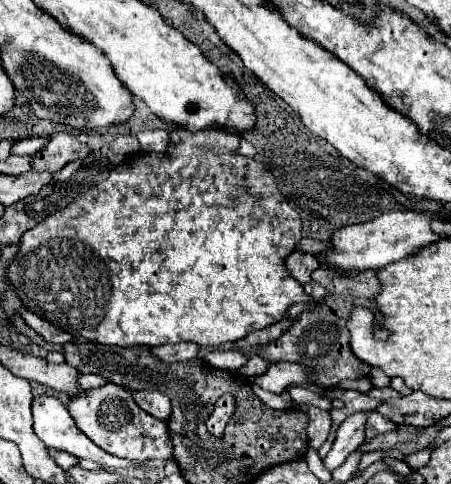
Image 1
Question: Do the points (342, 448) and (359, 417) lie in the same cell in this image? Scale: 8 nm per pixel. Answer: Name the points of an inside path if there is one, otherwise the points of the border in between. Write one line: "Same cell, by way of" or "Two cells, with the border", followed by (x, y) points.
Same cell, by way of (345, 440)

